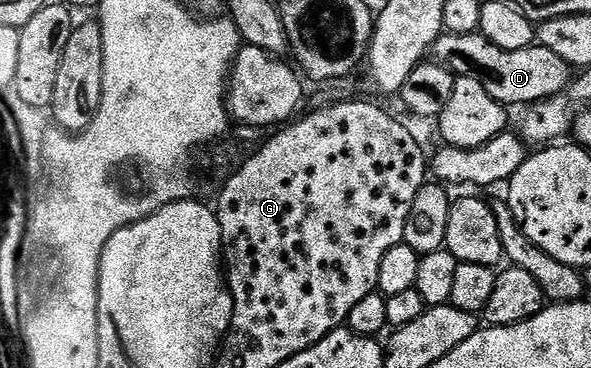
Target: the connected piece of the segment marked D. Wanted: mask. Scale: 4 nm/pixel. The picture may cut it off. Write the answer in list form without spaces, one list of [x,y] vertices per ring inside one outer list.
[[[443,33],[432,48],[433,62],[454,74],[470,75],[493,99],[503,105],[510,103],[523,103],[529,105],[538,103],[542,99],[553,99],[554,96],[563,94],[572,82],[572,69],[564,57],[556,57],[552,49],[540,46],[525,47],[524,49],[500,49],[500,45],[492,45],[481,35],[452,35]]]

